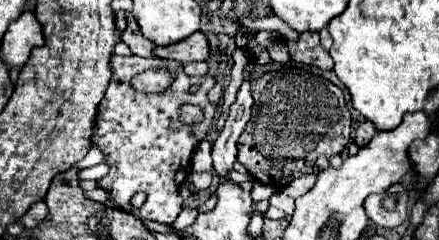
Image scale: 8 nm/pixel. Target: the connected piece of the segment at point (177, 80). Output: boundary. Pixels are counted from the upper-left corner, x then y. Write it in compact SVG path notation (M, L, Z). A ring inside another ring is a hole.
M112 56L112 80L98 106L98 126L94 132L94 140L102 148L104 158L110 164L110 172L100 180L100 186L110 192L110 200L116 202L118 208L132 212L138 218L156 220L162 224L172 224L176 220L184 204L180 186L190 174L192 152L214 126L216 106L212 106L206 98L208 90L212 90L214 84L216 80L210 74L204 78L186 76L180 70L180 64L174 60ZM148 68L172 70L172 86L168 86L164 94L144 94L132 88L130 78ZM190 86L198 86L198 92L190 94ZM184 102L196 102L196 106L204 106L204 122L198 122L196 126L184 126L180 122L180 106L184 106ZM136 192L146 194L146 202L140 208L134 208L130 204Z

